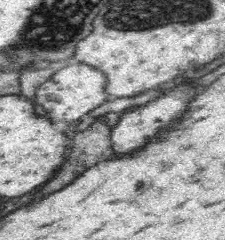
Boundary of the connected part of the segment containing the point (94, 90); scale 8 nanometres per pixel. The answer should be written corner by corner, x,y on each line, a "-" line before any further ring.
82,63
69,64
55,72
48,81
37,86
35,101
43,107
51,123
77,123
83,115
97,109
109,99
106,94
106,77
98,69

